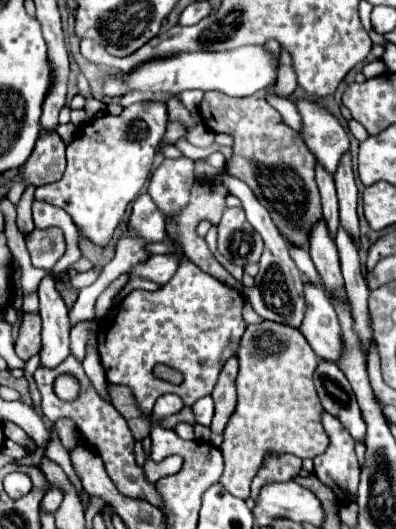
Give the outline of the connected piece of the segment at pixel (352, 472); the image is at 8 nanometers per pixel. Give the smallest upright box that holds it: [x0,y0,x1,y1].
[314,413,360,501]

